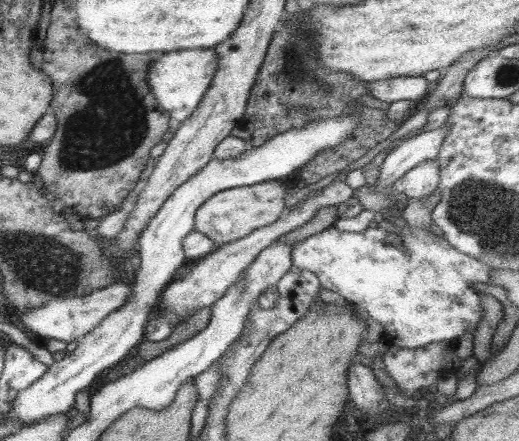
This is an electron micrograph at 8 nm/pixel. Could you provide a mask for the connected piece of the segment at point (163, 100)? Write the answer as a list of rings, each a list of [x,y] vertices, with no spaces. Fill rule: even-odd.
[[[214,48],[201,50],[179,50],[157,56],[147,69],[147,86],[151,90],[157,104],[169,113],[173,120],[181,122],[188,118],[203,98],[208,82],[213,79],[217,71],[217,56]]]

